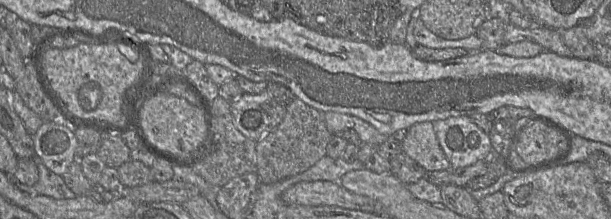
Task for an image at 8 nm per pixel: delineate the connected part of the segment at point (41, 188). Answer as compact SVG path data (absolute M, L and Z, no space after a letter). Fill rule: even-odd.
M36 155L33 159L38 167L39 180L33 186L18 185L21 190L30 195L45 195L55 199L71 199L76 196L66 185L63 175L49 170Z

